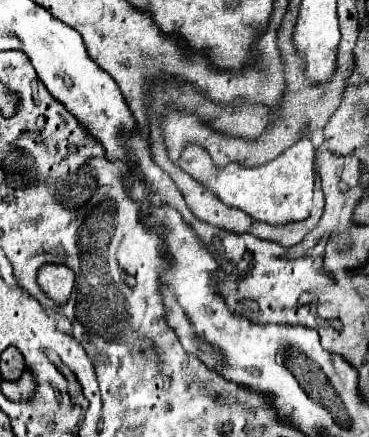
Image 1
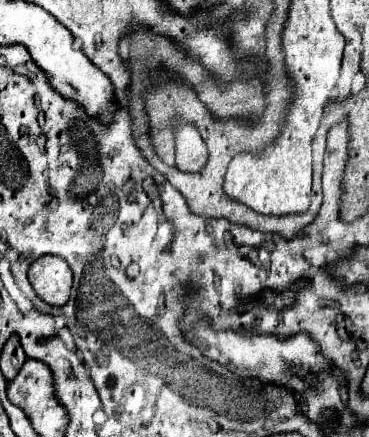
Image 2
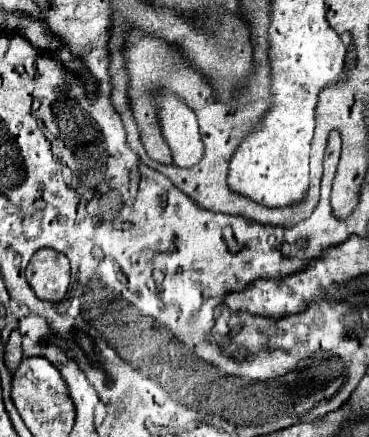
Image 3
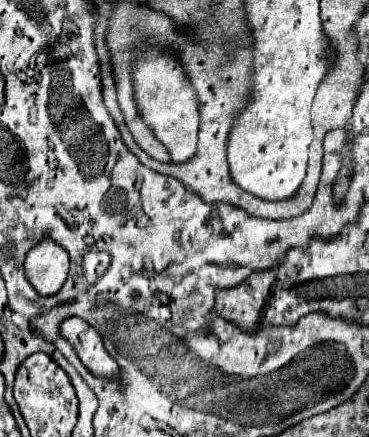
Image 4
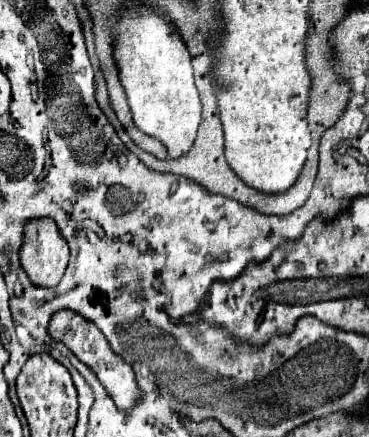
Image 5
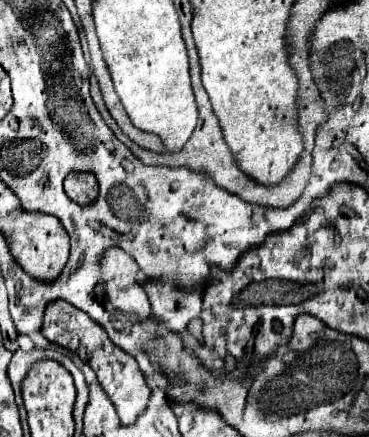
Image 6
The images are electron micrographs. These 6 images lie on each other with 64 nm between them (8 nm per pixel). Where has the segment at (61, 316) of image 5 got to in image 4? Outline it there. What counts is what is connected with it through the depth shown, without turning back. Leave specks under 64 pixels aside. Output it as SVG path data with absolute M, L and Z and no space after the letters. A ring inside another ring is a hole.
M66 318L60 322L58 332L62 338L66 338L78 358L82 360L82 364L100 378L110 378L110 380L118 380L122 374L122 368L118 366L118 362L106 352L104 348L104 340L102 336L82 318Z

